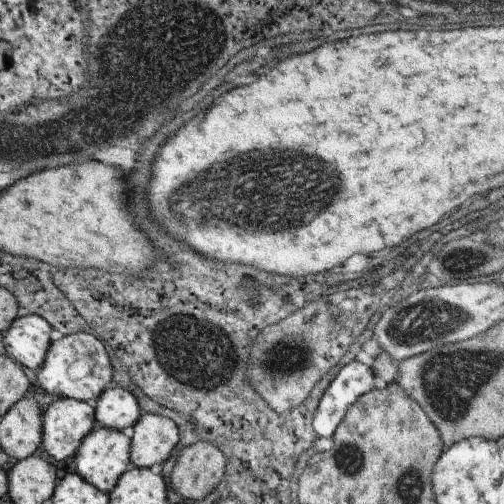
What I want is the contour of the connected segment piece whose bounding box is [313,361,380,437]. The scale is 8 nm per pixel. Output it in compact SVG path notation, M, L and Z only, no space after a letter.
M354 361L345 365L319 402L313 419L315 432L332 437L358 398L379 387L371 366Z

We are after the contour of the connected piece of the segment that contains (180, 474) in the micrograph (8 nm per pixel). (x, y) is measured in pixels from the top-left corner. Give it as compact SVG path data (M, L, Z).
M196 442L181 450L171 475L175 492L188 500L202 500L218 486L226 472L226 458L210 442Z

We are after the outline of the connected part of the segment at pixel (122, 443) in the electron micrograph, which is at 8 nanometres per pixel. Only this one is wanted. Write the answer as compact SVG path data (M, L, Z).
M102 427L90 431L82 439L78 452L73 457L77 473L92 486L108 494L116 486L122 474L128 470L131 460L130 443L129 434L126 432Z

